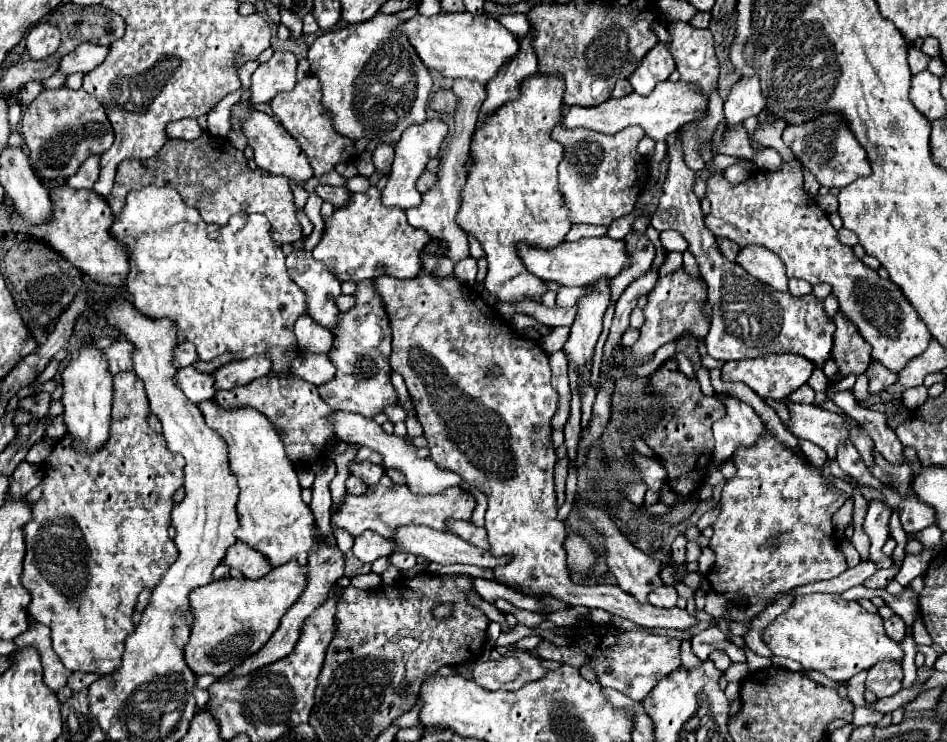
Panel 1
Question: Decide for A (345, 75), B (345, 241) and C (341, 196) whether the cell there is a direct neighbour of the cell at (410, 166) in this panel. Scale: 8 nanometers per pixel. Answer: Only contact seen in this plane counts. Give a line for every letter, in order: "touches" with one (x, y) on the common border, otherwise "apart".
A: touches (407, 127)
B: touches (389, 206)
C: apart

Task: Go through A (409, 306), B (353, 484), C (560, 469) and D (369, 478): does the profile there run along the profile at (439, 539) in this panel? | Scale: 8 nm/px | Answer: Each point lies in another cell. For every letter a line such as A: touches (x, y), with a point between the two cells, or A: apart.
A: touches (500, 555)
B: apart
C: apart
D: apart

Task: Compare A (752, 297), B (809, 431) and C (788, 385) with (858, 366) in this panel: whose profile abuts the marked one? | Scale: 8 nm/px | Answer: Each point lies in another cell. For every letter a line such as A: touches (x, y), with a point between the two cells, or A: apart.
A: touches (833, 338)
B: apart
C: apart

